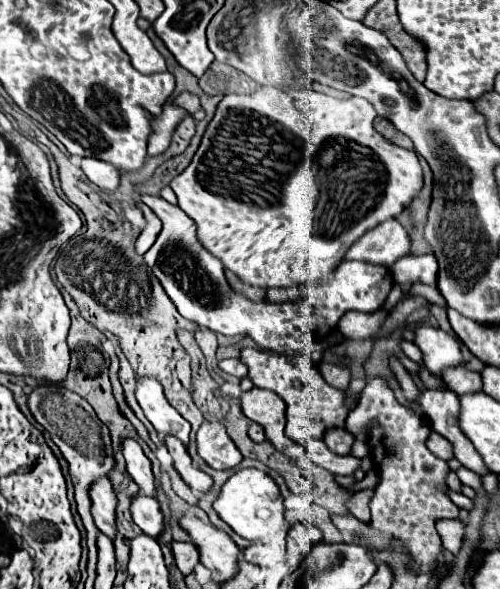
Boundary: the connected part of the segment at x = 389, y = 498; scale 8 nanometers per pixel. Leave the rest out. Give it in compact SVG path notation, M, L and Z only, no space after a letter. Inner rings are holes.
M369 379L365 389L361 391L361 399L357 407L347 417L347 429L355 437L367 431L373 463L379 471L379 483L375 487L375 495L369 503L371 509L371 523L361 523L351 515L331 515L333 525L341 533L349 533L353 541L363 545L387 547L391 539L399 539L411 551L415 559L415 569L433 569L435 555L441 553L441 539L435 529L439 519L457 519L459 507L451 503L451 499L443 493L445 477L449 467L443 459L435 457L427 447L425 441L431 433L431 427L409 407L397 403L393 391L383 379ZM369 421L377 421L379 425L367 431Z

